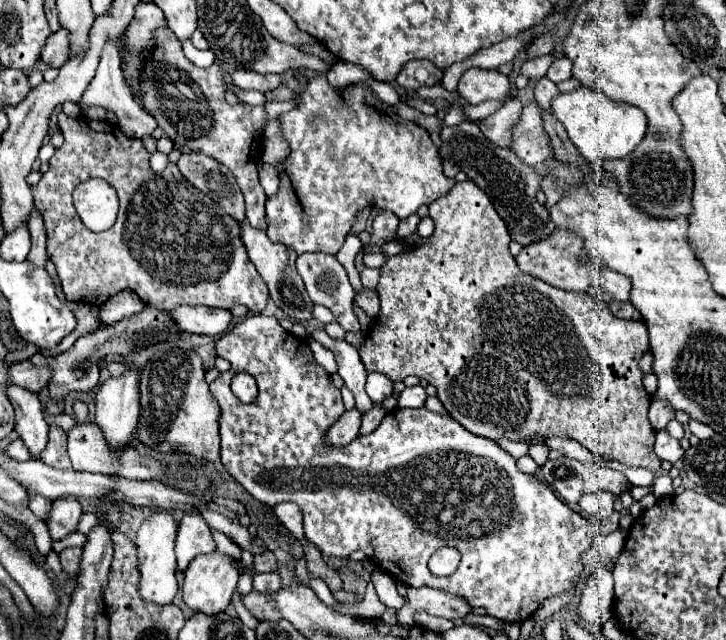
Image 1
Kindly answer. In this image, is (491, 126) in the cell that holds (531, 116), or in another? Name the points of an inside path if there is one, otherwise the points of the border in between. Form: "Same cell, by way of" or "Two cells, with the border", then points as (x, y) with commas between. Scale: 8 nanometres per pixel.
Two cells, with the border (508, 147), (510, 143), (511, 130), (513, 129), (513, 126), (517, 123), (517, 120), (519, 120), (522, 109), (524, 108)

